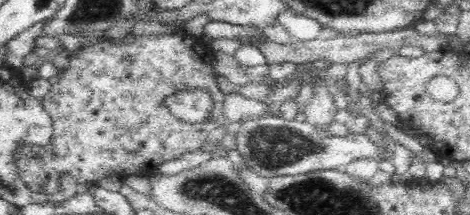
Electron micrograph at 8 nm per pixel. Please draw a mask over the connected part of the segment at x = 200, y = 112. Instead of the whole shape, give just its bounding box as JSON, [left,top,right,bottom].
[165,90,214,125]

